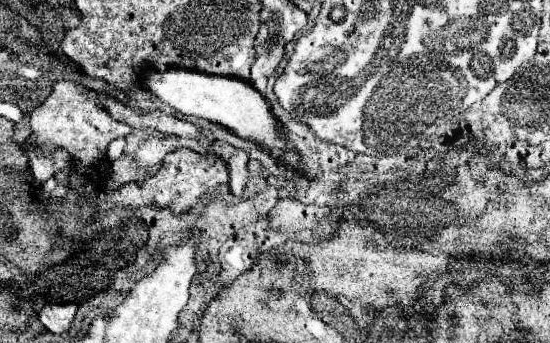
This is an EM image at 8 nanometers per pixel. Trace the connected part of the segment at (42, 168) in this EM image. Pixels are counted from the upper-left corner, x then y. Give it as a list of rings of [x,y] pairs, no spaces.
[[[41,150],[29,152],[27,158],[29,158],[29,168],[31,168],[31,172],[33,172],[33,178],[35,178],[37,182],[43,184],[47,178],[51,178],[51,176],[55,174],[53,162],[49,162],[49,158],[47,158]]]

